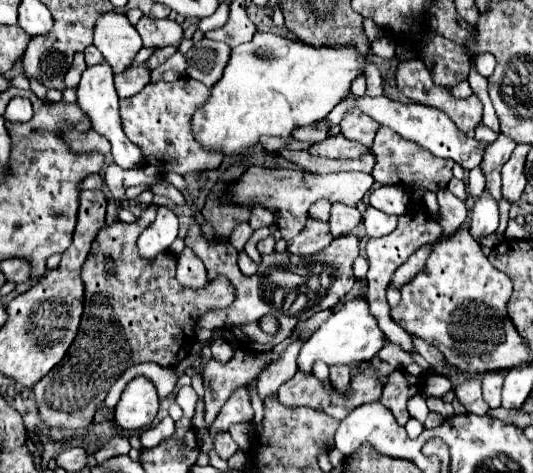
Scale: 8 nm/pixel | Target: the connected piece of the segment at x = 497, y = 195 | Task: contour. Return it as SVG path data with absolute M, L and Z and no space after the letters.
M499 134L499 138L491 144L491 148L485 150L483 172L485 172L485 178L487 178L487 192L495 200L501 200L501 166L511 156L515 146L517 144L511 138Z

